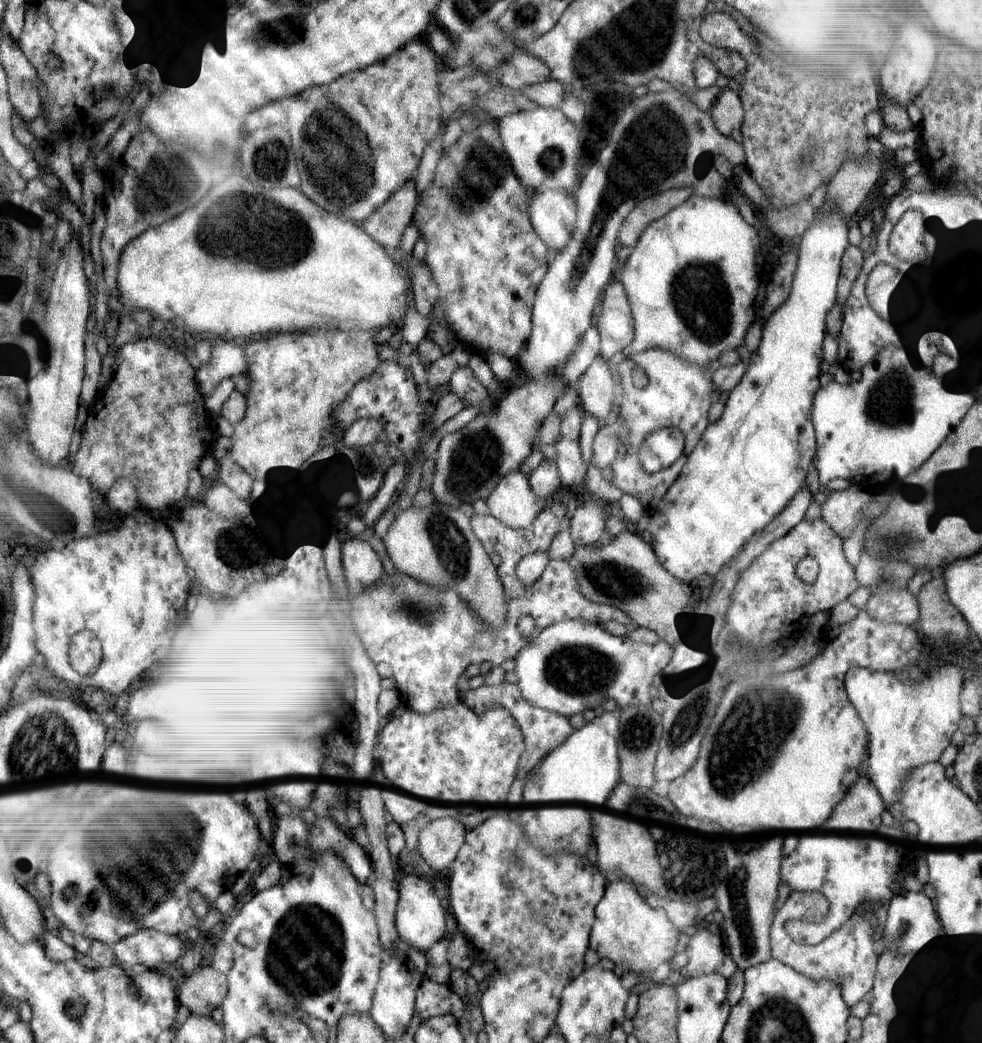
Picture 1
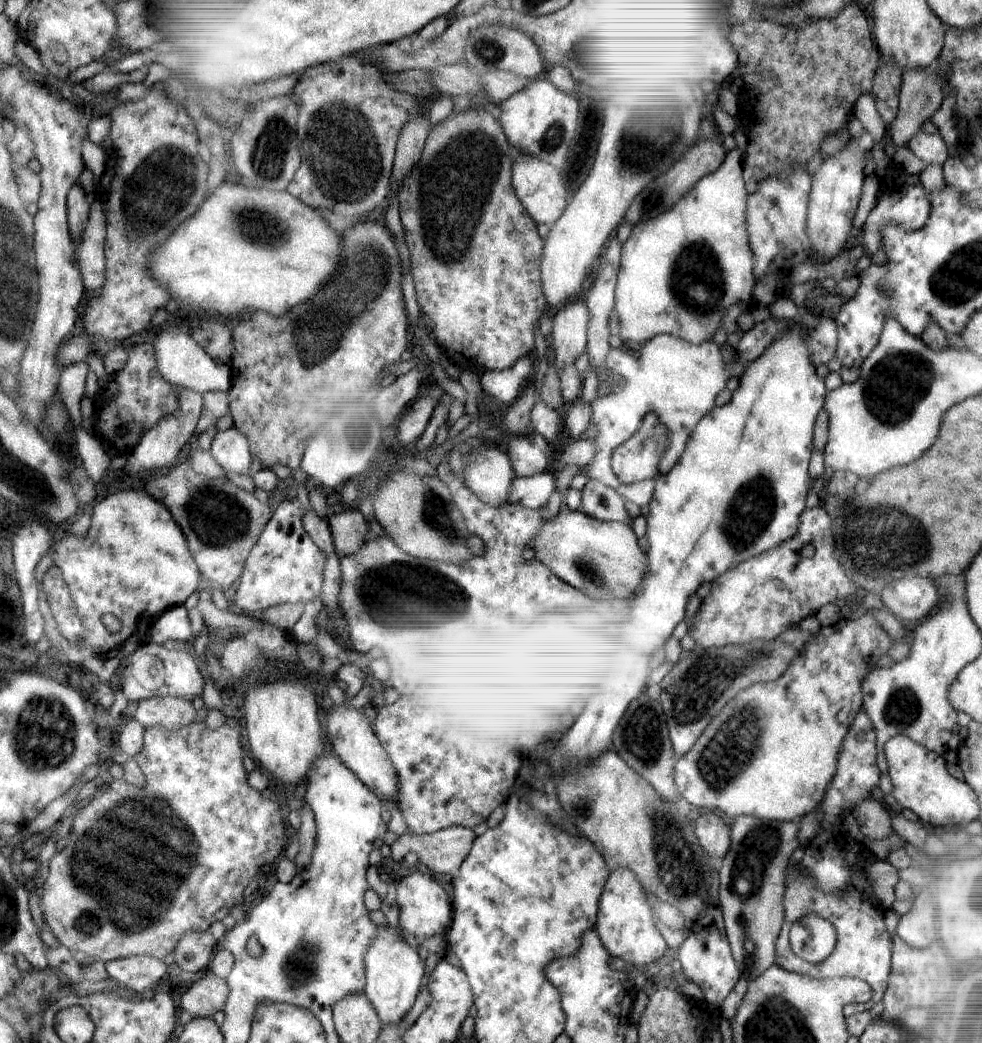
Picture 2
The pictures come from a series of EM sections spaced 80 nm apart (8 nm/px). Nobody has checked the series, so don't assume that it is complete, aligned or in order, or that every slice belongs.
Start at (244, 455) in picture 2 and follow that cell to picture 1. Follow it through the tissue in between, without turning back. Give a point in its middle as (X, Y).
(241, 482)

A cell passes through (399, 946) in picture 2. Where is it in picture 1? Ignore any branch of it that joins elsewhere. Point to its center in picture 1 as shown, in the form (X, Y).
(394, 1004)

